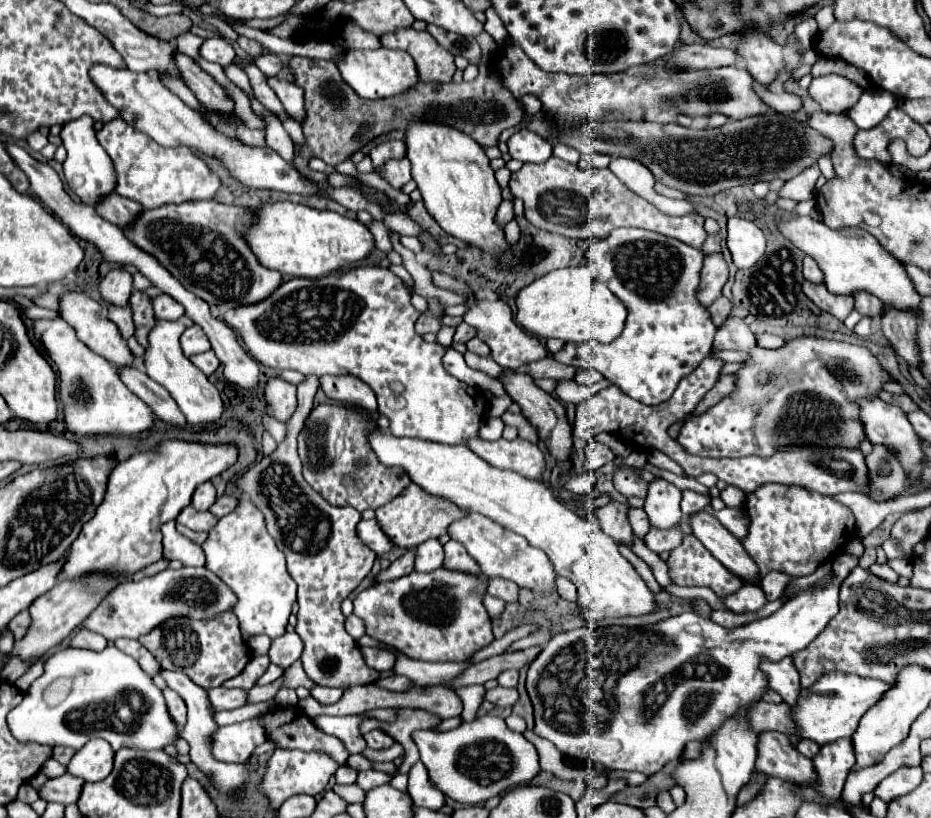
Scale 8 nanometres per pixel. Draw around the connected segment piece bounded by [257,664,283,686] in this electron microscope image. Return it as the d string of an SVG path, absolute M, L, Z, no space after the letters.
M269 664L269 668L265 670L265 674L257 680L257 686L265 686L265 684L271 684L273 680L277 680L279 676L283 674L283 670L279 668L279 666L273 666L273 664Z

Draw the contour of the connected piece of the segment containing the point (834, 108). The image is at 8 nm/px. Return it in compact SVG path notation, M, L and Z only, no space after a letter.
M839 74L817 76L809 86L809 96L821 106L823 112L831 114L841 114L843 110L851 108L861 94L863 88L859 84Z

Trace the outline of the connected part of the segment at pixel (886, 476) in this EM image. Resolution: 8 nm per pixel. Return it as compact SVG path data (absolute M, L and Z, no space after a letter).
M873 446L873 452L867 456L867 466L871 484L883 490L883 500L893 498L911 484L895 456L885 446Z

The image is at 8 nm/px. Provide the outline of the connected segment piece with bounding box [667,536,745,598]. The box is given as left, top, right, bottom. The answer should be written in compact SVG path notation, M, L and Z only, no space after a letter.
M685 536L681 546L667 558L667 564L677 586L709 586L719 598L727 598L745 584L735 574L729 574L695 536Z

